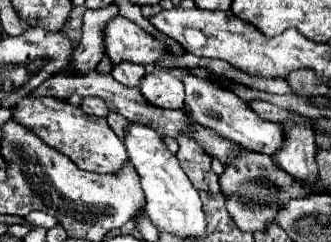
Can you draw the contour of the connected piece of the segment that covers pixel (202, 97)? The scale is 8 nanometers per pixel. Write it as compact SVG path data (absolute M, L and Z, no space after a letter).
M182 70L180 80L186 88L184 110L198 124L206 124L208 128L214 128L214 132L218 132L218 134L230 138L232 142L238 142L240 146L244 146L248 150L254 150L254 152L274 154L282 146L282 128L280 128L280 124L262 120L232 90L214 84L212 80L204 80L204 78L188 72L188 70Z

